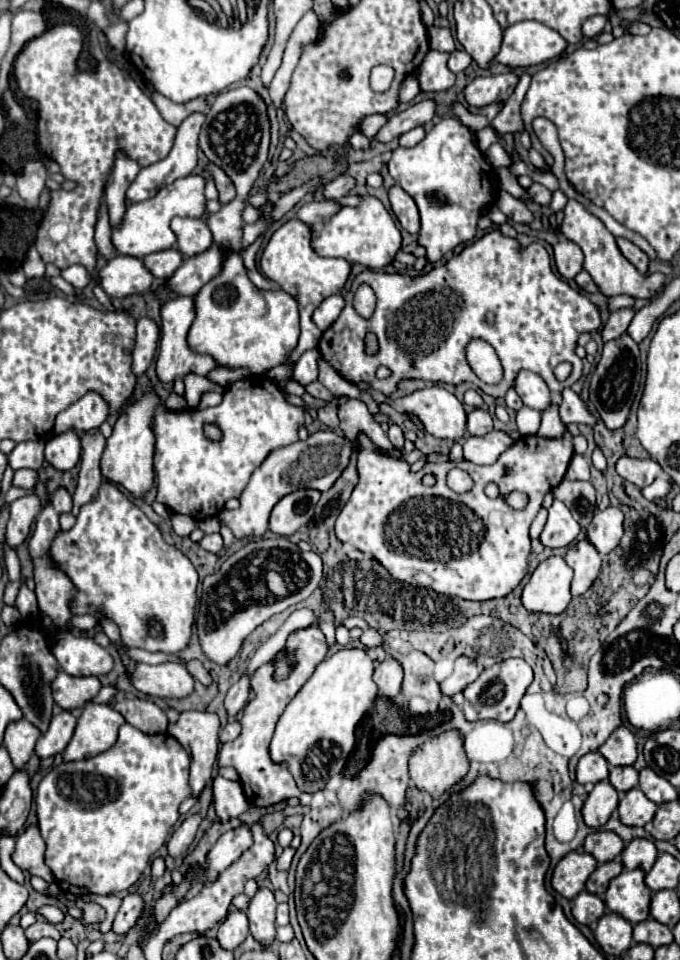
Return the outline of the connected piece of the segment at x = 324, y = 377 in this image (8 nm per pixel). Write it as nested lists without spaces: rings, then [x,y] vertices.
[[[320,359],[320,383],[326,385],[326,389],[330,389],[332,395],[348,395],[348,397],[362,397],[362,401],[366,401],[366,405],[370,405],[370,411],[376,415],[380,413],[378,403],[372,399],[370,393],[358,389],[354,383],[344,381],[324,359]]]

